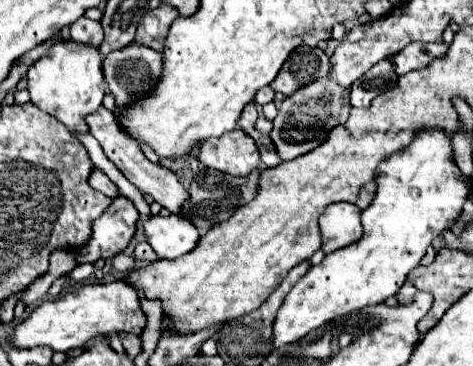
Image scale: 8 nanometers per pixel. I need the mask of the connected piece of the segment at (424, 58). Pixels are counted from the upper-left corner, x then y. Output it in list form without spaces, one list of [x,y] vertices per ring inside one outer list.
[[[411,43],[399,55],[391,57],[395,63],[395,73],[405,75],[413,69],[423,69],[431,63],[431,59],[443,57],[447,53],[447,43]]]

